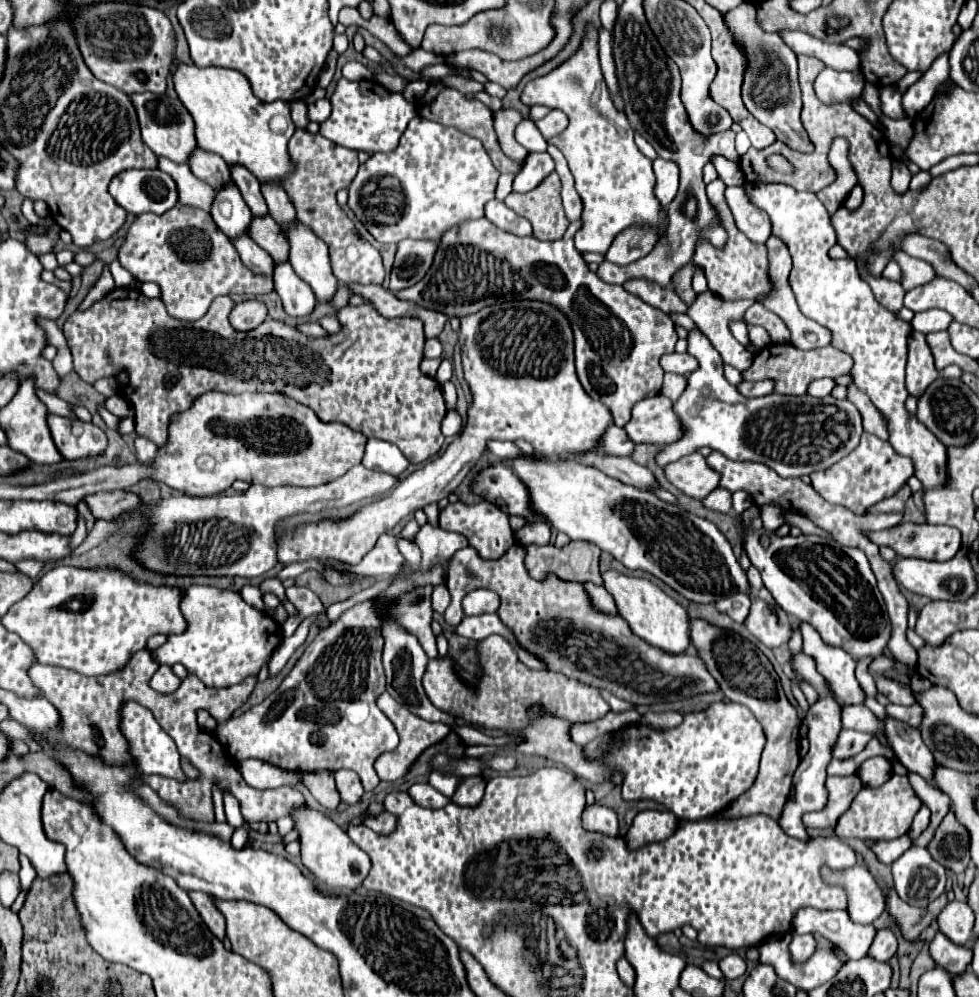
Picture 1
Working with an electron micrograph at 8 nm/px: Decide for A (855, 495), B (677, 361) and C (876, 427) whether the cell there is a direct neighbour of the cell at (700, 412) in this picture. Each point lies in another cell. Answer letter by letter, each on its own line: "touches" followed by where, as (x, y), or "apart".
A: touches (840, 459)
B: touches (695, 359)
C: touches (858, 412)

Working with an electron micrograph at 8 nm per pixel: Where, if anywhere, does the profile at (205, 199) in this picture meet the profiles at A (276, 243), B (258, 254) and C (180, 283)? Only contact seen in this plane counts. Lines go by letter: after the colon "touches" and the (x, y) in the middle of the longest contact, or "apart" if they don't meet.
A: apart
B: apart
C: touches (194, 206)

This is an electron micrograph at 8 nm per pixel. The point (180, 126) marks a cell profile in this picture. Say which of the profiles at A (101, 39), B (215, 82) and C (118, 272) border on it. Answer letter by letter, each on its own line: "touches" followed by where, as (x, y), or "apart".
A: touches (147, 91)
B: touches (192, 120)
C: apart

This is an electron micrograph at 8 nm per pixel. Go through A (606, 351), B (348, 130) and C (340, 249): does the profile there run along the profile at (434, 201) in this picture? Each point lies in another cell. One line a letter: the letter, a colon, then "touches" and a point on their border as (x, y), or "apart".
A: touches (458, 224)
B: touches (398, 141)
C: touches (354, 177)

